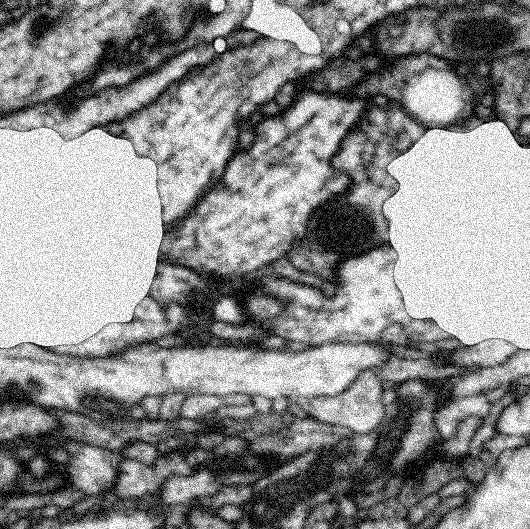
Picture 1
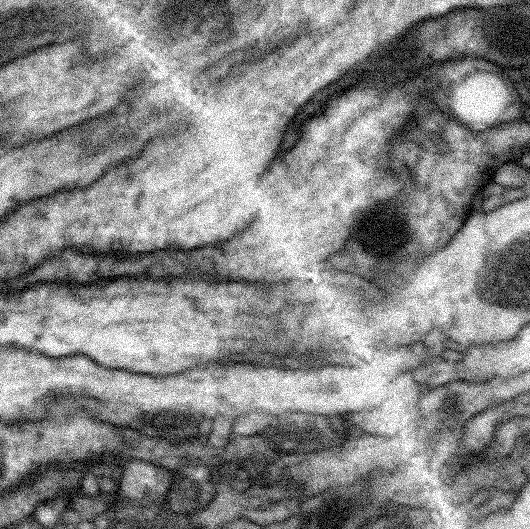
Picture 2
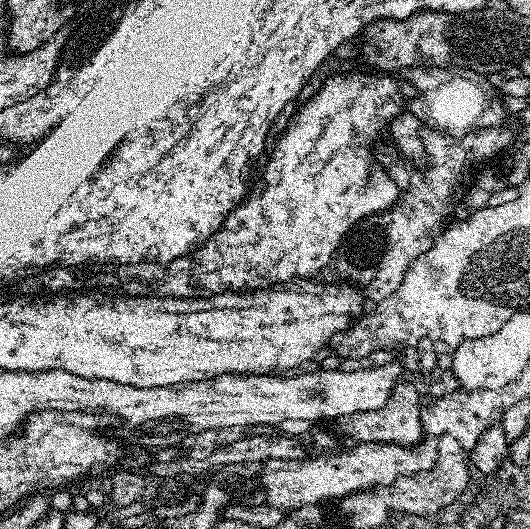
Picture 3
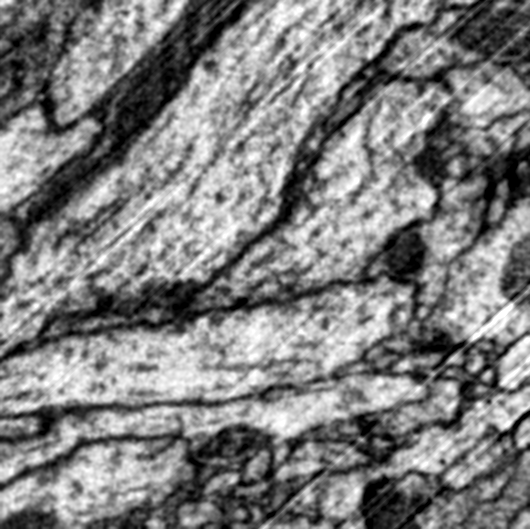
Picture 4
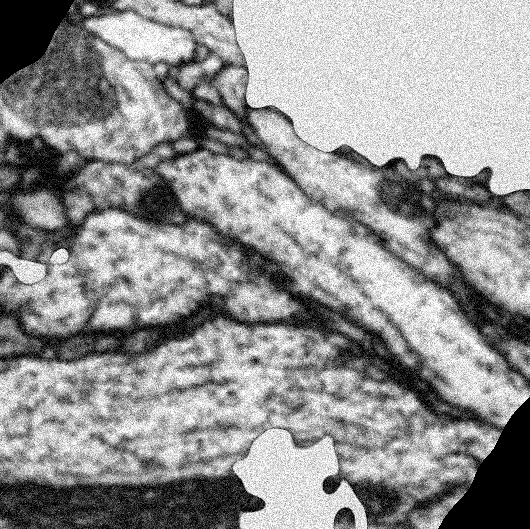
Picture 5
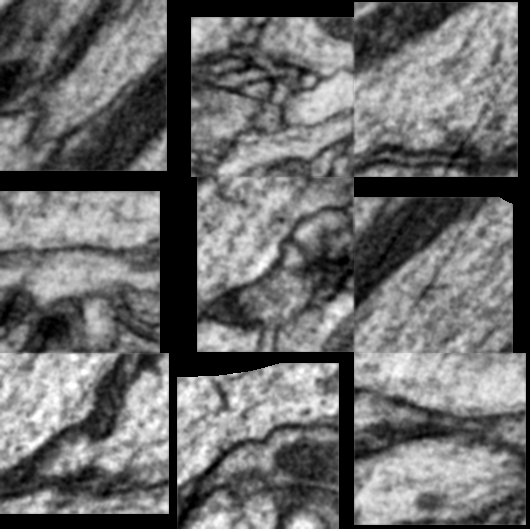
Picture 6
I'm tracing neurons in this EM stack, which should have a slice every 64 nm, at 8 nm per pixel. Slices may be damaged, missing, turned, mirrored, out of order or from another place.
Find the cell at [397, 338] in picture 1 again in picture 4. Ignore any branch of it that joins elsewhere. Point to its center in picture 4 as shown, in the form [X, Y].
[475, 363]

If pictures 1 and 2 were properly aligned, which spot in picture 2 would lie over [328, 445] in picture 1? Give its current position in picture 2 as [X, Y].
[383, 461]

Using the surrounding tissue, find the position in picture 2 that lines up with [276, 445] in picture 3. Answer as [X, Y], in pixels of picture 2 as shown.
[285, 440]

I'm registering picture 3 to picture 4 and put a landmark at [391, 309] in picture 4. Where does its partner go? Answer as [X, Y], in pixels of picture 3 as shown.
[347, 305]

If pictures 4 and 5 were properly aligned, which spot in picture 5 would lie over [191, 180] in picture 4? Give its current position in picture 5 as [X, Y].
[242, 410]

